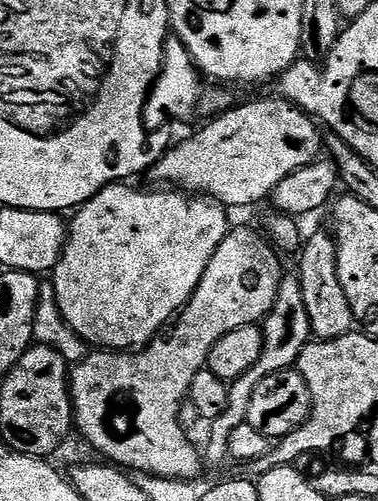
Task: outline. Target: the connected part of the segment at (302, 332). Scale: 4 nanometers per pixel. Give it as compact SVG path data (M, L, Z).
M285 274L284 280L280 282L278 297L274 297L274 305L268 316L262 321L262 330L264 332L264 348L258 361L254 361L254 365L250 365L250 369L246 369L246 373L242 373L242 377L231 380L228 388L227 409L222 416L211 420L209 424L210 440L206 445L204 444L204 459L209 466L220 465L229 458L230 433L238 425L247 422L250 397L253 395L254 389L258 389L258 385L266 377L279 371L295 368L308 339L313 338L310 317L306 317L306 301L302 301L302 285L295 274Z

